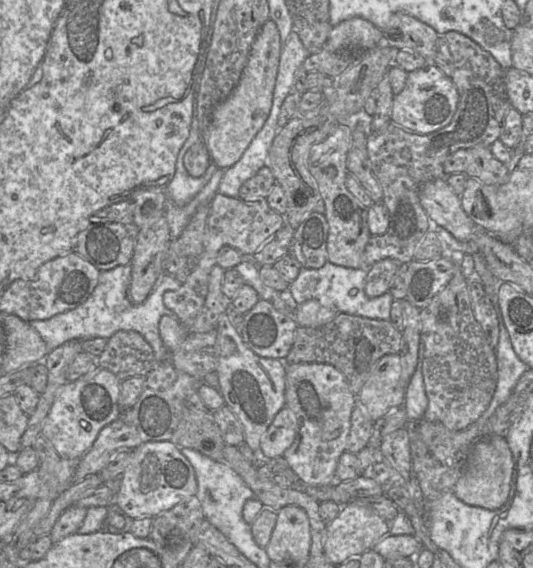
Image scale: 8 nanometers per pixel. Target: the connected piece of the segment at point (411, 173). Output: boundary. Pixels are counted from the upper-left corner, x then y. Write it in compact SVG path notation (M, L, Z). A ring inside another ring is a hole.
M456 31L439 36L446 40L454 60L450 78L459 94L457 109L447 126L429 134L414 133L394 123L389 123L381 132L369 133L367 153L383 191L381 203L389 213L389 228L383 235L372 235L369 239L363 253L365 267L388 258L401 264L415 260L415 248L429 231L430 219L420 203L422 185L446 176L444 161L455 151L476 145L489 147L499 140L504 118L513 108L506 90L505 69L489 52Z

